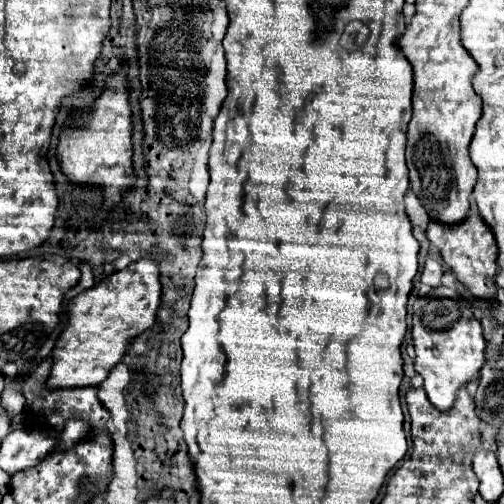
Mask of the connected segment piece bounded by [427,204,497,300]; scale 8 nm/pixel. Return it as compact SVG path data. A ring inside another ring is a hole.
M471 204L465 222L441 224L437 220L431 220L427 226L427 238L433 246L439 248L441 256L445 258L445 264L455 272L455 276L469 288L469 292L475 298L479 300L495 298L497 286L493 278L497 272L497 244L489 226L483 222L483 218L479 218L475 204Z

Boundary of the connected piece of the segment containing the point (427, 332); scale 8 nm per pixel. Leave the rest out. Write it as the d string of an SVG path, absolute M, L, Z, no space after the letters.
M425 296L413 306L413 346L417 352L415 370L425 380L425 392L431 404L449 412L455 404L457 390L479 376L485 364L485 338L481 322L473 316L469 300Z

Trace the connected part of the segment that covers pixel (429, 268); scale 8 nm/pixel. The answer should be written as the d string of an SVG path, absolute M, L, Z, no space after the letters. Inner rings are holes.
M425 260L425 264L423 264L423 274L421 274L421 282L425 284L425 286L431 286L431 288L437 288L437 286L441 286L441 278L443 278L443 268L441 268L441 264L439 262L435 262L435 260Z

